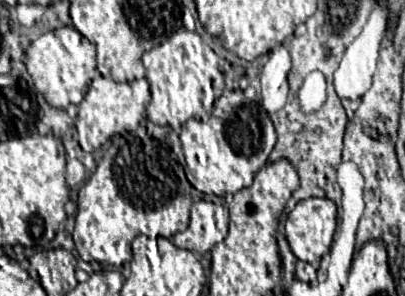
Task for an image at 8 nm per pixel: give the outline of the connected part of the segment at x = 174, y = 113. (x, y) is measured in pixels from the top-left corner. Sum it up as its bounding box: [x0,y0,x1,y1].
[113,27,225,135]

